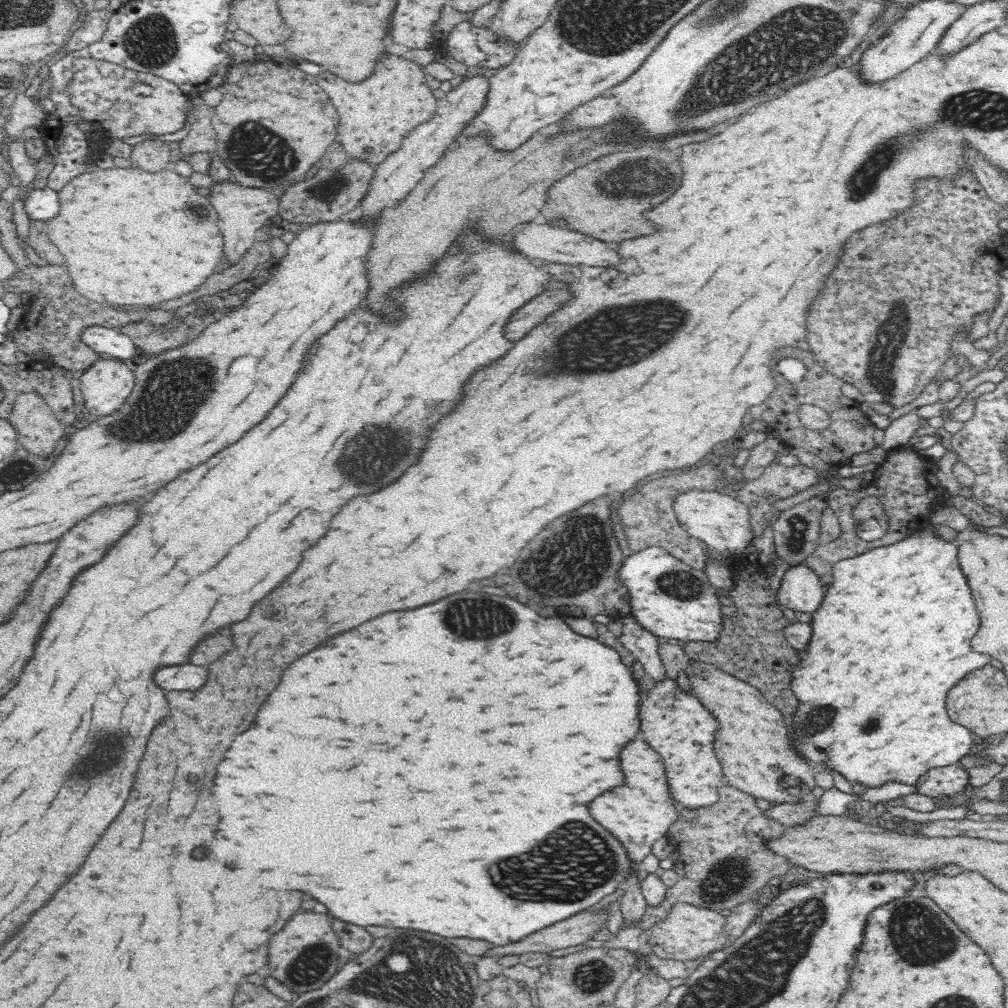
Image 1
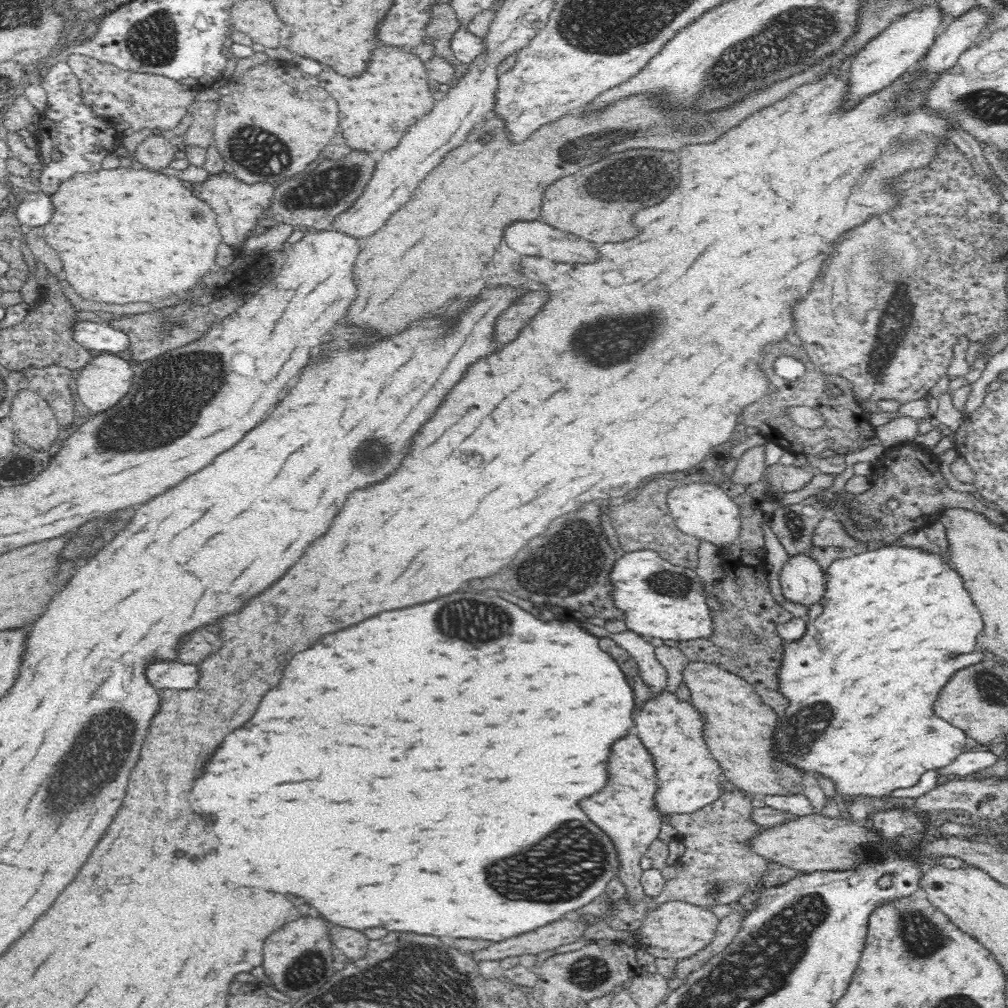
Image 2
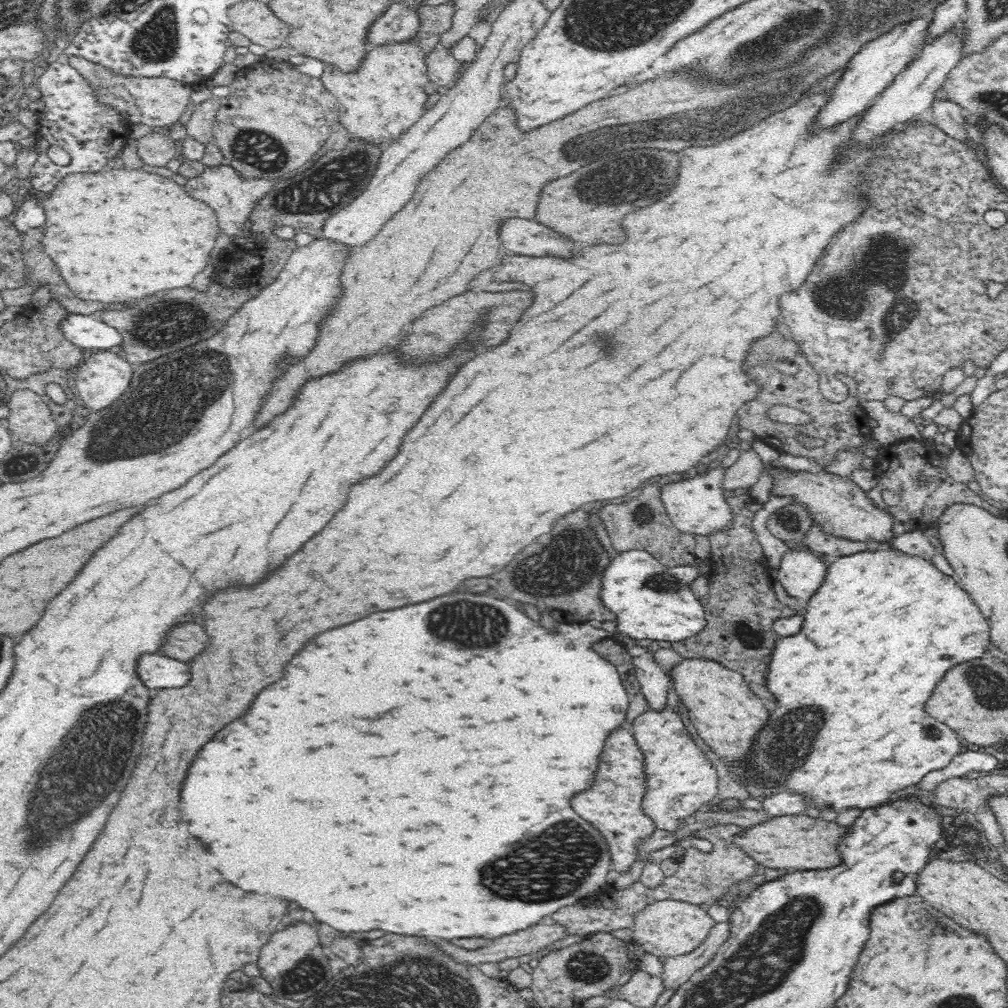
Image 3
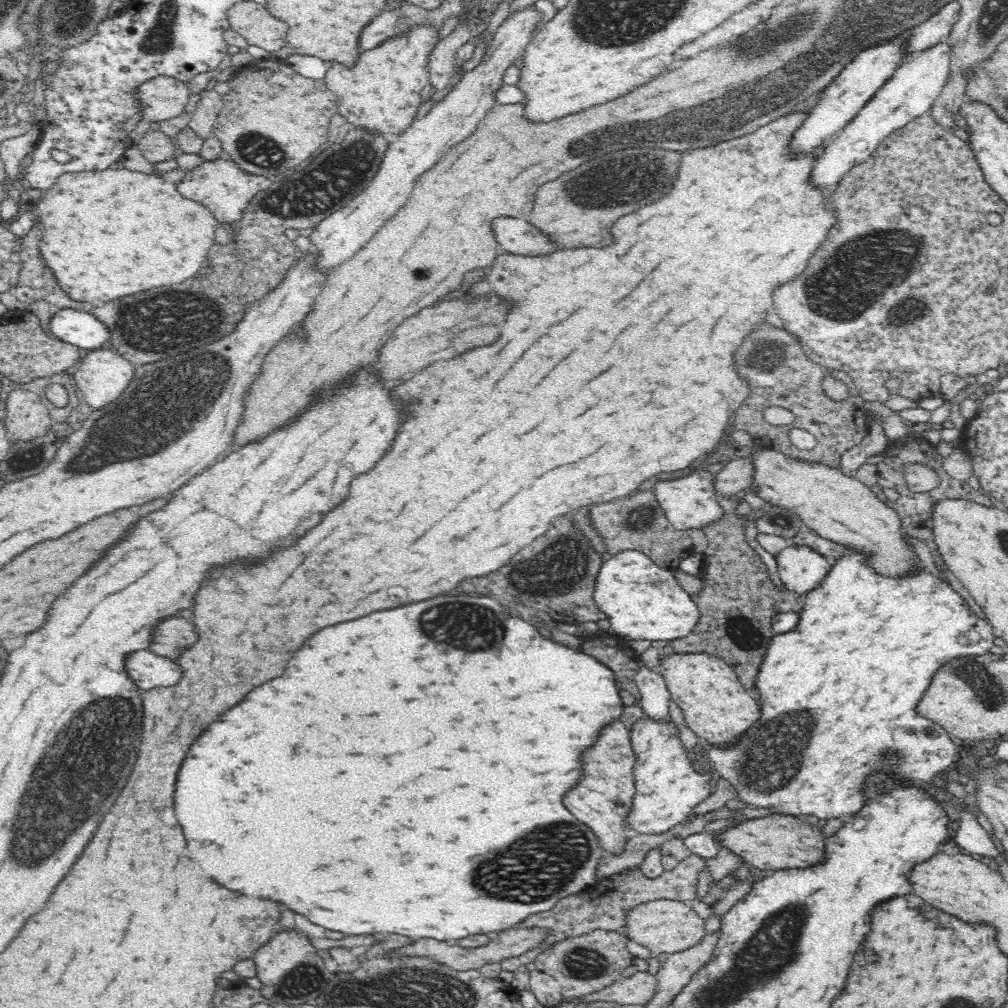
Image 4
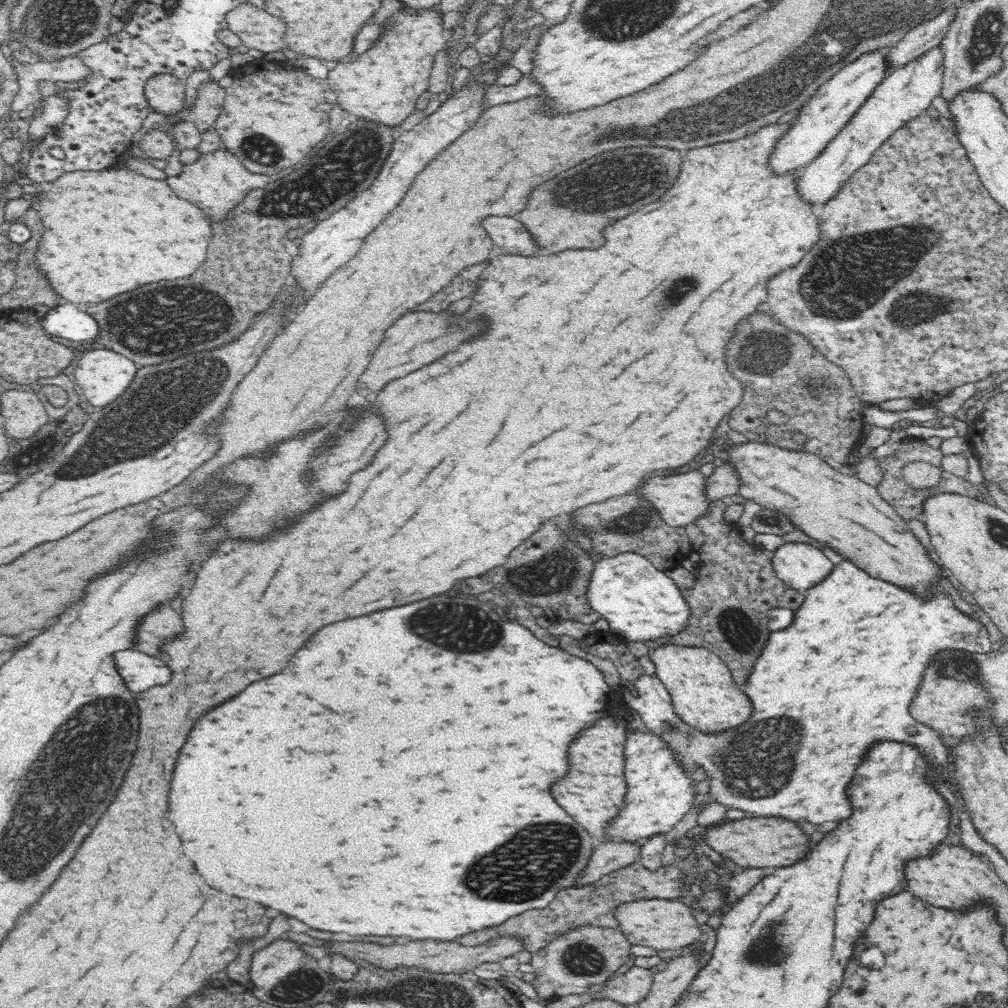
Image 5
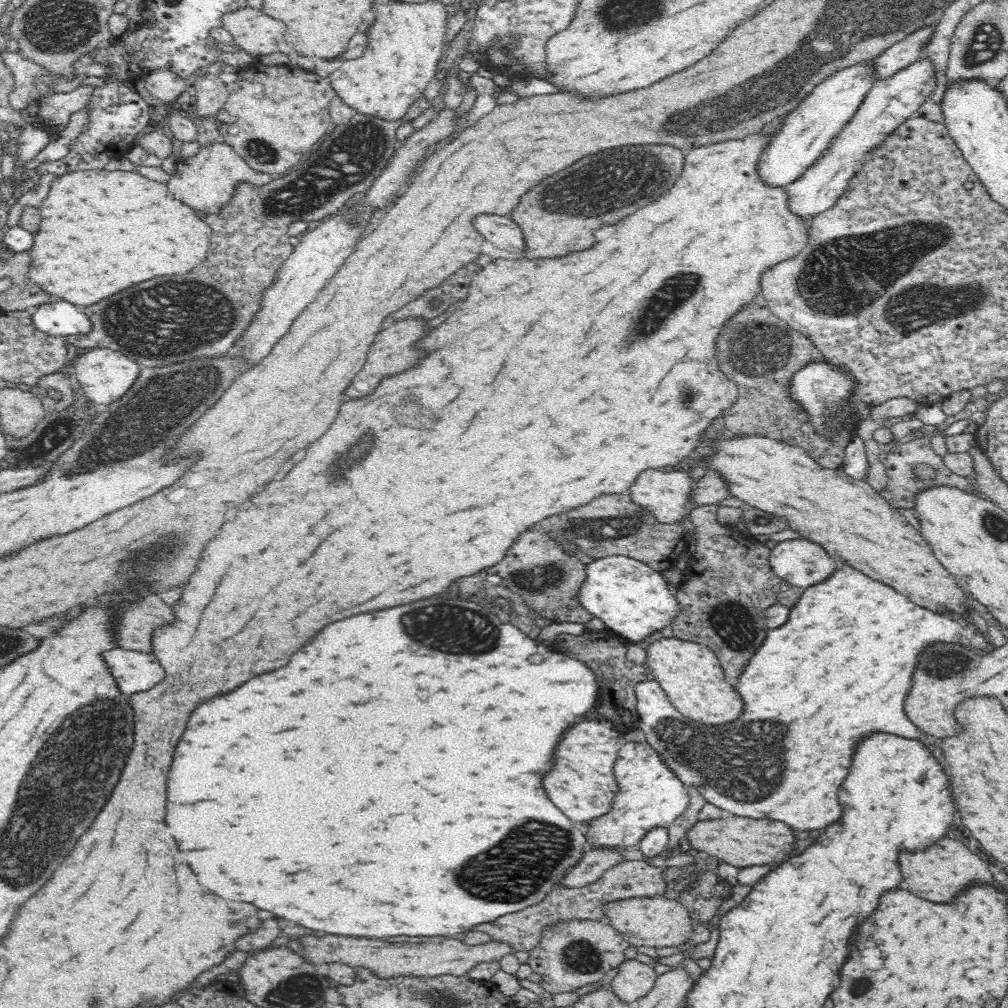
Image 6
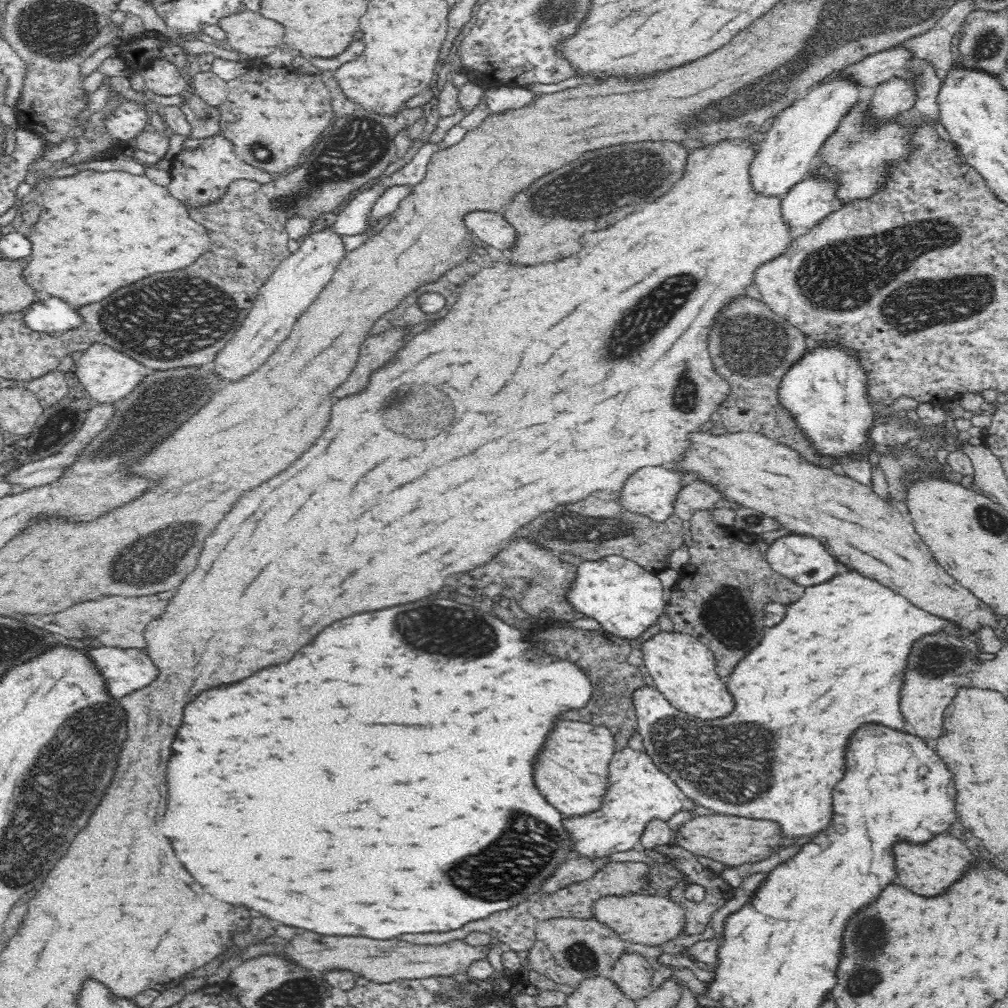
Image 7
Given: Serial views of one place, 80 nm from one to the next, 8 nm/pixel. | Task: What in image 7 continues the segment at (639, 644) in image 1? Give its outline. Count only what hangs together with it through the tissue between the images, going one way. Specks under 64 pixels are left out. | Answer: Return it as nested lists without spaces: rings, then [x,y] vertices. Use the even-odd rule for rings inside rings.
[[[848,568],[844,574],[833,576],[826,582],[807,587],[800,600],[796,600],[792,604],[786,605],[786,616],[780,624],[776,626],[765,627],[765,634],[752,649],[748,656],[744,656],[738,666],[736,666],[732,676],[727,682],[728,689],[732,691],[732,695],[736,699],[736,708],[734,714],[728,716],[726,720],[702,721],[698,718],[692,718],[685,713],[679,712],[674,708],[669,700],[655,686],[641,686],[633,692],[632,704],[637,718],[637,732],[640,732],[643,738],[644,748],[655,760],[655,764],[676,782],[676,785],[687,796],[688,802],[695,802],[718,815],[730,815],[754,820],[768,820],[778,822],[784,831],[786,838],[806,837],[814,835],[828,828],[835,816],[835,806],[832,804],[832,792],[834,786],[844,778],[846,774],[846,748],[850,738],[856,734],[856,730],[868,726],[868,724],[878,724],[908,734],[911,732],[906,719],[900,710],[900,698],[904,688],[904,676],[908,670],[908,658],[912,654],[914,644],[924,637],[935,637],[938,634],[949,637],[951,640],[960,643],[960,639],[968,638],[968,636],[976,636],[977,631],[966,629],[962,625],[954,622],[954,620],[946,620],[934,614],[928,614],[916,606],[912,606],[908,599],[901,594],[896,594],[891,588],[864,576],[857,570]],[[790,732],[790,744],[776,744],[780,740],[784,740]]]

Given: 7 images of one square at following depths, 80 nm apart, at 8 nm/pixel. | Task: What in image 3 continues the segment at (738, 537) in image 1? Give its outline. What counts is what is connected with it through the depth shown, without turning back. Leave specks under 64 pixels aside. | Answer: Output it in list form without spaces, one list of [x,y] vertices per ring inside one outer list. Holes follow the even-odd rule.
[[[717,468],[708,472],[706,476],[672,482],[664,486],[664,490],[661,491],[661,502],[670,520],[680,532],[711,537],[712,534],[724,533],[732,529],[734,514],[727,498],[724,498],[723,486],[726,470],[727,468]]]

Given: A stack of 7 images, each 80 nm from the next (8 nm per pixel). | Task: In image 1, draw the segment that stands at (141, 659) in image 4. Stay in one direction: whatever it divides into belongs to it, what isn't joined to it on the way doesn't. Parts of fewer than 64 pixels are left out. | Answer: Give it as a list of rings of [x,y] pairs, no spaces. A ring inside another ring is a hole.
[[[186,664],[170,666],[156,672],[156,682],[166,690],[198,690],[208,680],[208,668]]]

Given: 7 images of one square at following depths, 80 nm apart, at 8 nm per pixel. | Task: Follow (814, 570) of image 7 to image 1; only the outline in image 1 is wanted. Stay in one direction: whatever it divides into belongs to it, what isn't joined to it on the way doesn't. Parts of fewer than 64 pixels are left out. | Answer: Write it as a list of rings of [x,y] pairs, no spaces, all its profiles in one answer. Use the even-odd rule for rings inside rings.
[[[805,564],[792,566],[786,570],[775,594],[777,606],[792,612],[810,612],[818,610],[825,597],[826,586],[821,585],[818,576]]]

